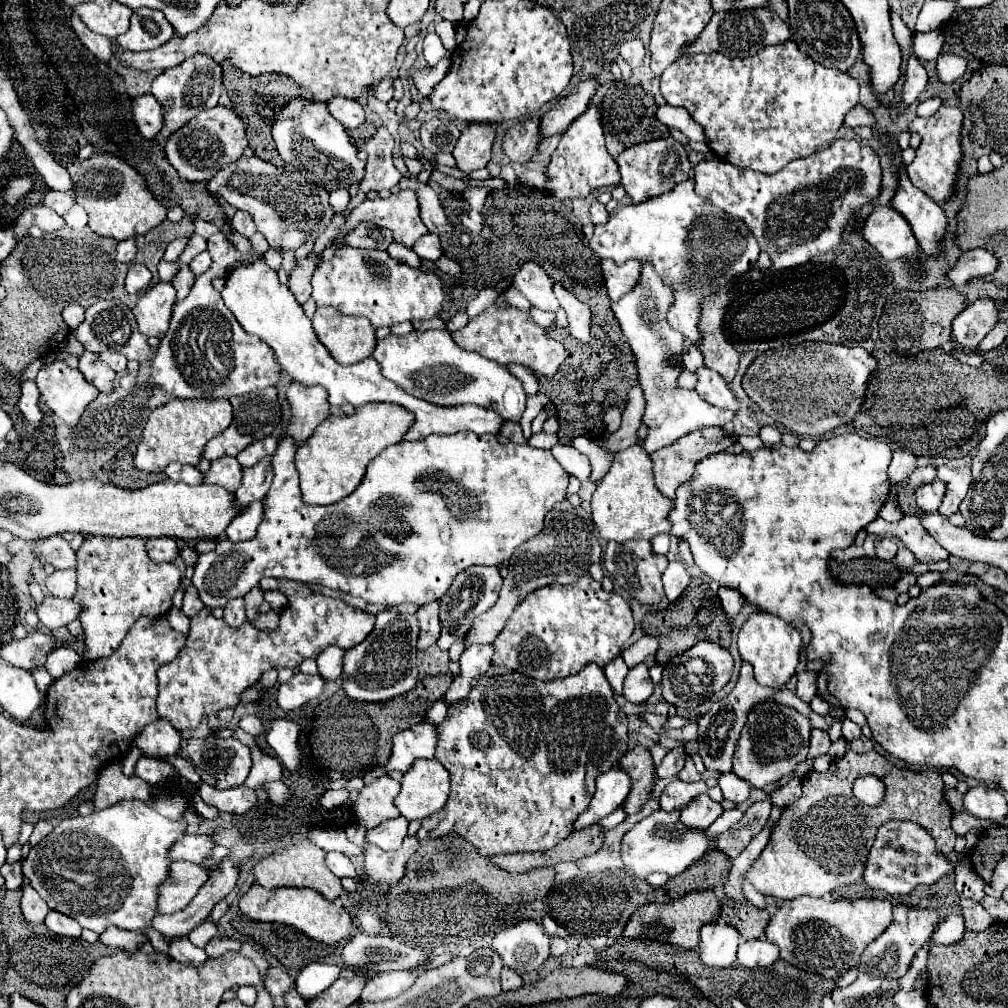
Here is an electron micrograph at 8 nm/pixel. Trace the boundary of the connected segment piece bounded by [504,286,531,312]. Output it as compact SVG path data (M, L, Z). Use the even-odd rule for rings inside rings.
M510 286L504 292L504 295L507 302L513 307L516 307L519 310L522 310L525 312L528 312L531 309L530 302L520 292L518 292L513 286Z

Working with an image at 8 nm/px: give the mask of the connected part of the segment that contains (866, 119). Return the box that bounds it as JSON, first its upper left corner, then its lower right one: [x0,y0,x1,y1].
[845,105,875,127]

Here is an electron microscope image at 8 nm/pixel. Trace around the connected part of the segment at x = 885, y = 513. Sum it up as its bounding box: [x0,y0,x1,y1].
[879,503,905,523]

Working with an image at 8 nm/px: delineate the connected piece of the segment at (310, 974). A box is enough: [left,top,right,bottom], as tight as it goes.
[297,963,343,995]

